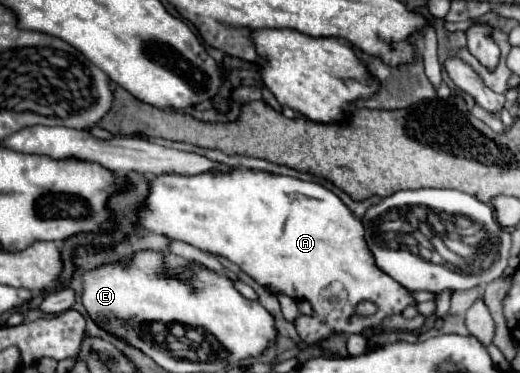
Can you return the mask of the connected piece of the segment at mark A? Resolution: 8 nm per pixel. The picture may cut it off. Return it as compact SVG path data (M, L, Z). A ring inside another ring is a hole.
M229 168L227 172L217 170L197 176L159 174L149 182L149 194L143 208L137 210L135 228L187 242L203 252L225 256L271 294L281 292L295 300L309 300L315 314L299 316L295 320L297 334L305 344L321 342L333 332L359 334L365 328L377 328L385 316L401 314L409 304L415 304L407 288L375 266L359 218L331 190L317 182L305 182L253 168ZM361 300L373 302L377 312L373 316L357 314L357 304Z

